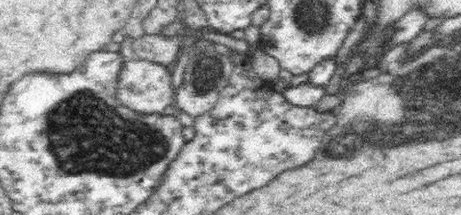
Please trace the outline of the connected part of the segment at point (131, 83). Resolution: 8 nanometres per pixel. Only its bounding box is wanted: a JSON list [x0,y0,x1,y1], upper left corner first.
[115,59,175,115]

